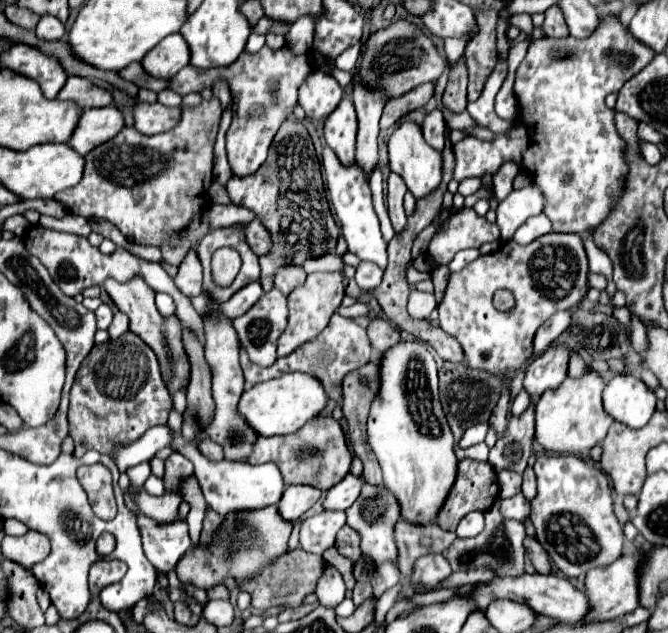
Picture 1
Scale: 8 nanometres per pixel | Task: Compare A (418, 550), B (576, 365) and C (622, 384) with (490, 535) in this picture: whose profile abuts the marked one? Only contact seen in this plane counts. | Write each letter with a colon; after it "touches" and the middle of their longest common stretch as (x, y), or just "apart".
A: touches (450, 545)
B: apart
C: apart

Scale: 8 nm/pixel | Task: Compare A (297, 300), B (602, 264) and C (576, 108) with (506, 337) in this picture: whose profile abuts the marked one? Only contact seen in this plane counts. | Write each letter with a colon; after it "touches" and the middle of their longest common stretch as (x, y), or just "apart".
A: apart
B: touches (585, 252)
C: touches (566, 232)

